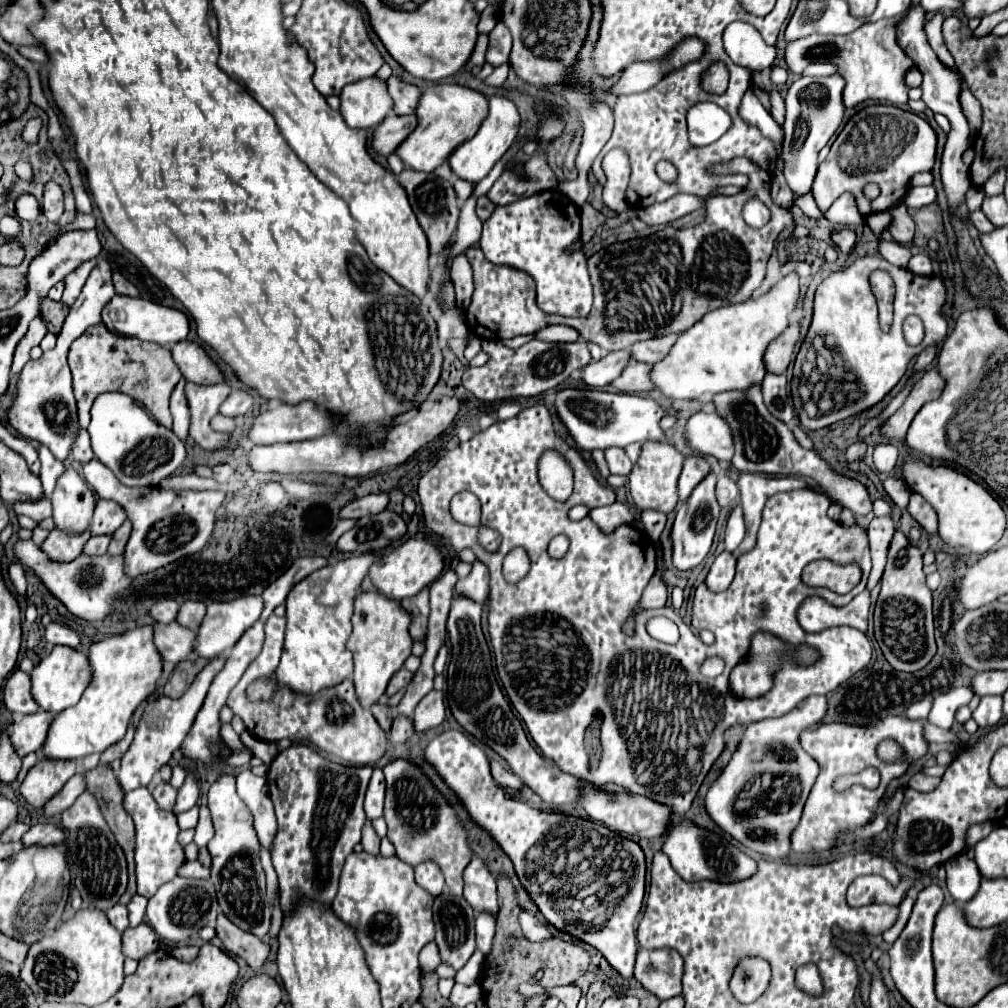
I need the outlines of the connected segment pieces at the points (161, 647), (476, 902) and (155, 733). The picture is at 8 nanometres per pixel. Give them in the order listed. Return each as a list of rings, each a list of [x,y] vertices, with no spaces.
[[[179,622],[155,626],[155,646],[165,662],[181,662],[195,656],[197,632],[181,626]]]
[[[473,858],[465,868],[463,882],[463,898],[473,906],[475,914],[491,914],[493,918],[497,918],[497,884],[479,858]]]
[[[219,656],[219,658],[213,658],[209,662],[209,666],[205,666],[197,680],[193,682],[193,686],[179,698],[179,700],[171,700],[167,696],[159,696],[157,700],[151,700],[147,706],[145,706],[145,712],[143,712],[143,718],[135,730],[135,738],[129,746],[129,750],[125,752],[123,756],[123,762],[121,762],[121,770],[119,770],[119,784],[125,792],[131,792],[139,786],[147,786],[153,778],[153,774],[165,766],[169,762],[169,758],[173,756],[173,752],[181,746],[181,742],[185,740],[203,700],[205,700],[205,694],[209,690],[209,684],[211,680],[215,678],[215,674],[223,668],[225,664],[225,658]]]

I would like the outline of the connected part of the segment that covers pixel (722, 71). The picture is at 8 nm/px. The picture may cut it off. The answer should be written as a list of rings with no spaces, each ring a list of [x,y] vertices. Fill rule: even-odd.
[[[715,64],[703,74],[703,90],[723,94],[727,90],[727,80],[729,80],[727,68],[723,64]]]

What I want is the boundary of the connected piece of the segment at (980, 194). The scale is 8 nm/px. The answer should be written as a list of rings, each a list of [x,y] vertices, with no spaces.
[[[971,186],[971,188],[969,188],[969,194],[967,194],[967,200],[965,200],[965,204],[967,204],[969,212],[977,212],[977,210],[981,208],[981,202],[983,202],[983,198],[985,198],[985,192],[983,192],[983,188]]]

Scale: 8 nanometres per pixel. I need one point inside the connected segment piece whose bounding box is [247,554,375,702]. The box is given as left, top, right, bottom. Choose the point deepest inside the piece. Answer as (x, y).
(319, 608)

